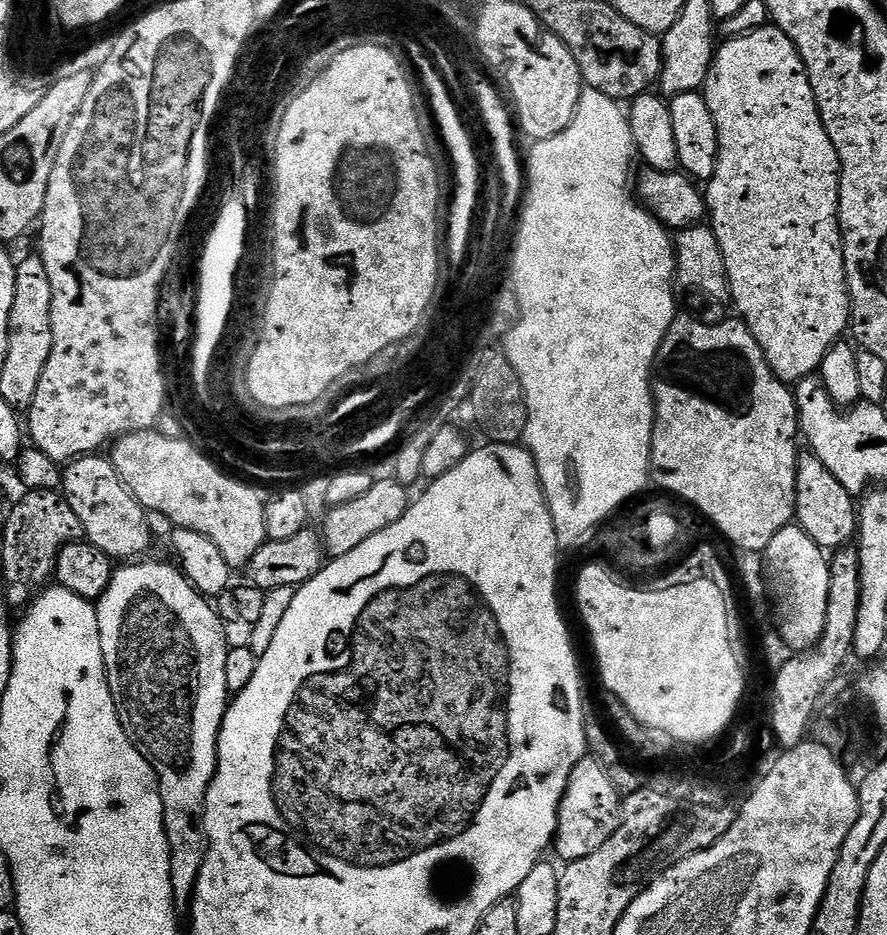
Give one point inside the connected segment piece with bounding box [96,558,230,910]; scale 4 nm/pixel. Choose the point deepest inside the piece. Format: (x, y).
(164, 648)

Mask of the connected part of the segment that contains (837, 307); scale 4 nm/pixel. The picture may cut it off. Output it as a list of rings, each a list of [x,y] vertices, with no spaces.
[[[769,26],[747,32],[744,36],[731,37],[719,45],[712,57],[710,74],[706,78],[702,95],[710,114],[714,114],[714,126],[718,134],[718,158],[712,179],[706,184],[706,208],[710,213],[710,226],[722,246],[722,258],[728,267],[728,285],[732,300],[744,325],[759,340],[762,354],[768,357],[770,370],[779,380],[795,382],[817,371],[824,355],[832,349],[833,343],[841,339],[840,332],[850,328],[850,301],[846,270],[842,267],[842,245],[840,243],[840,155],[832,148],[830,134],[824,132],[824,123],[816,110],[816,99],[808,87],[808,77],[802,74],[800,56],[796,53],[790,38],[784,36],[781,28]]]

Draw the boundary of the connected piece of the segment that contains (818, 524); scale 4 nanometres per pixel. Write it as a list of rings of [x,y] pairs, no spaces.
[[[801,455],[796,462],[795,523],[823,550],[845,547],[858,532],[858,504],[853,493],[845,490],[842,482],[822,466],[817,456]]]

